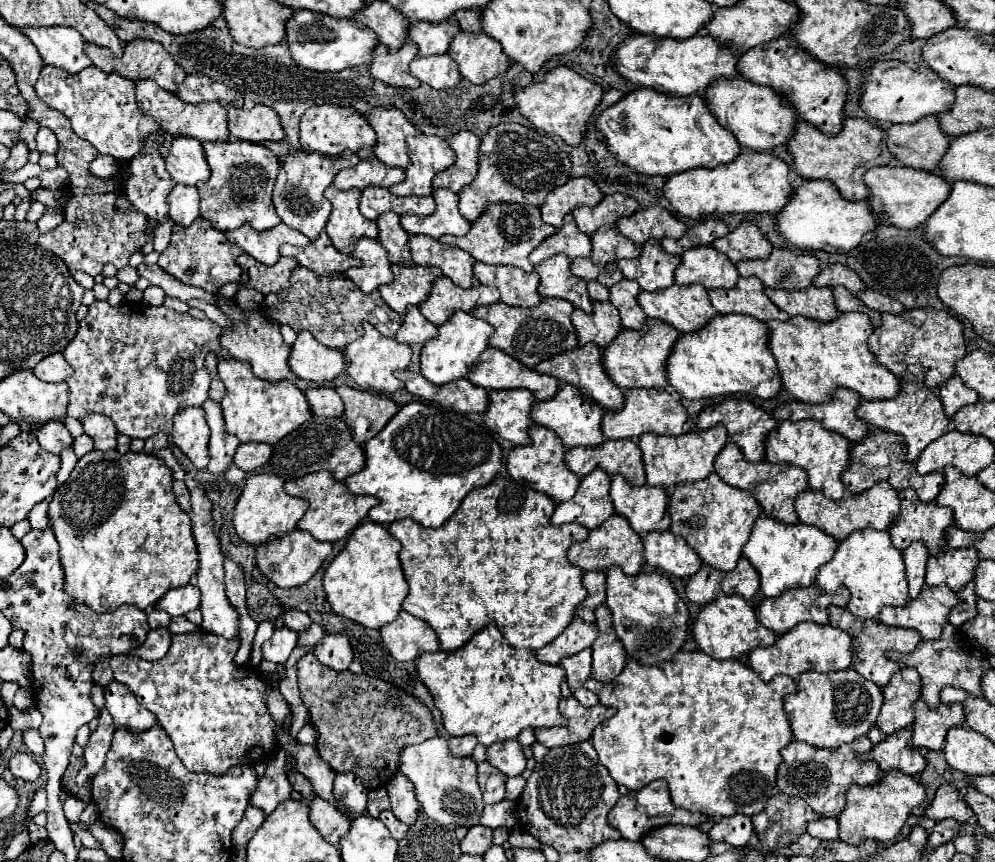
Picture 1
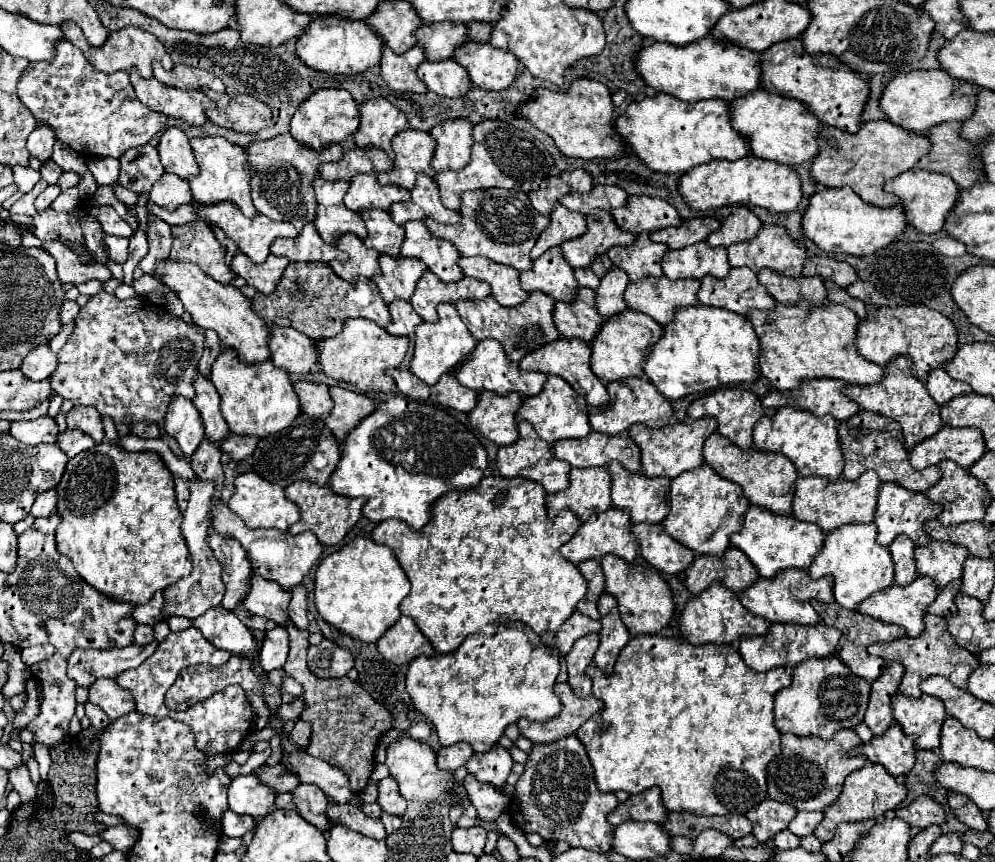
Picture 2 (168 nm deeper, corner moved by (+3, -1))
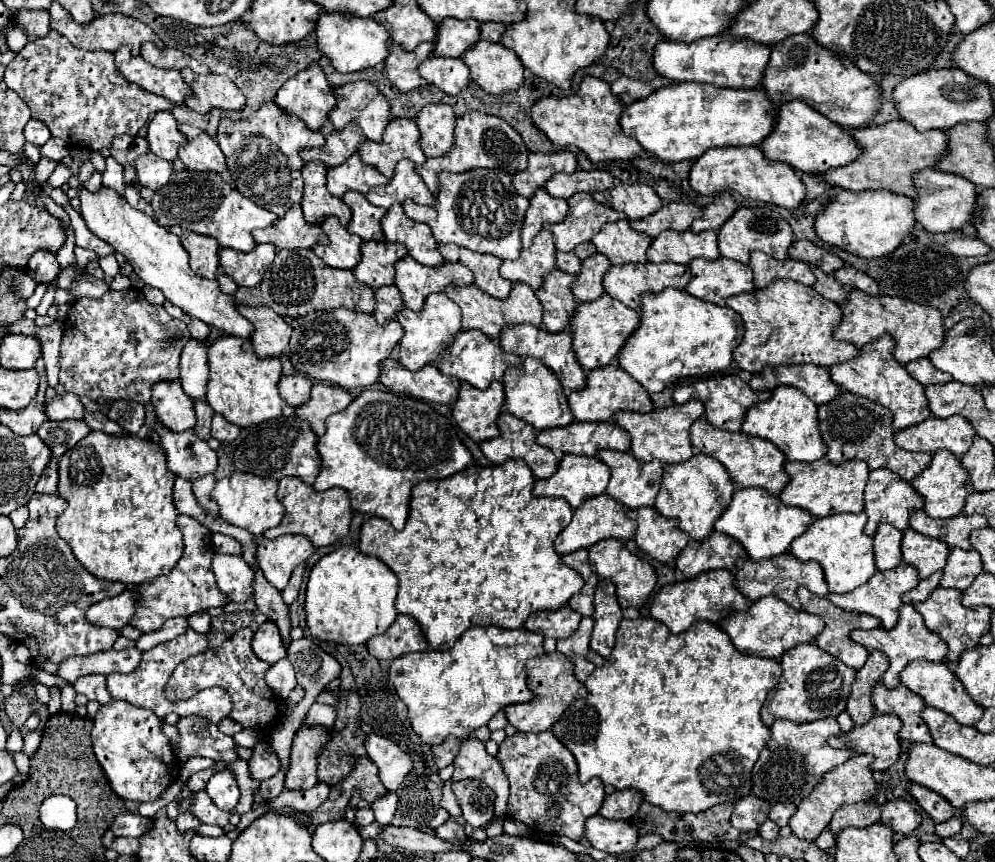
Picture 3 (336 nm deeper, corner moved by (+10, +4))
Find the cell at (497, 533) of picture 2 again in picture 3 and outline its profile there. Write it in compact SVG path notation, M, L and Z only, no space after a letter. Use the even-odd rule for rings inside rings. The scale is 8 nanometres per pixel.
M506 461L502 465L494 465L494 467L480 467L480 465L470 465L460 473L454 473L452 477L446 479L434 479L434 481L420 481L420 485L414 487L412 495L410 495L410 513L408 513L408 521L404 531L396 531L390 521L380 519L380 517L370 517L364 521L362 531L360 531L360 545L358 549L364 555L372 555L376 559L382 559L384 565L388 565L392 569L392 573L398 577L398 613L410 615L414 617L430 647L432 649L448 649L466 629L470 629L472 625L498 625L504 629L520 629L522 623L526 621L526 617L534 611L540 609L558 609L562 607L574 593L578 593L584 585L582 577L578 577L578 573L574 573L574 569L570 569L568 565L564 565L560 561L560 555L554 551L554 539L558 537L558 533L570 523L572 519L572 507L564 501L564 499L554 499L554 497L534 497L532 493L532 485L534 485L534 475L530 471L530 467L524 461Z

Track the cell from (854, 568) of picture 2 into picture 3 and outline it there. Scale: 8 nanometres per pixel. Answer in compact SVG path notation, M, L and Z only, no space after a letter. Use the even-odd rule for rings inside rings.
M838 513L830 517L814 519L808 525L808 531L796 537L790 545L790 553L800 561L816 561L822 565L830 593L850 593L856 587L864 585L874 573L874 553L872 537L864 533L866 513Z

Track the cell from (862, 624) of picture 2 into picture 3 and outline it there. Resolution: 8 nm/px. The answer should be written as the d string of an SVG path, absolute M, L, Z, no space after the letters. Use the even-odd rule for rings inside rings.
M810 595L810 599L804 599L802 601L802 609L808 611L808 613L812 613L812 615L822 617L824 623L826 623L824 625L824 631L814 639L816 645L822 651L826 651L826 653L834 655L836 659L840 659L842 663L846 663L848 667L852 667L856 671L862 669L862 665L864 665L864 661L868 657L868 651L862 645L858 645L858 643L854 643L850 639L850 631L852 629L874 629L874 627L880 627L880 621L876 617L872 617L872 615L866 615L866 613L850 613L850 611L844 611L844 609L832 605L826 597L818 597L818 595Z

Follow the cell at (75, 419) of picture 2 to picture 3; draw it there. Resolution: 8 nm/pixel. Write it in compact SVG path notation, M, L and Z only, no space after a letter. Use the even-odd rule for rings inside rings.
M74 393L56 395L52 401L46 403L46 415L52 421L82 419L82 413L84 413L84 405L80 403L78 395L74 395Z

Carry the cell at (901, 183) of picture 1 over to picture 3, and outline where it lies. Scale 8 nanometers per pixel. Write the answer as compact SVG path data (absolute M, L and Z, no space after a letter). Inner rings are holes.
M924 169L914 177L916 185L916 221L930 233L958 231L972 223L972 213L976 205L976 185L960 175L944 173L940 169Z

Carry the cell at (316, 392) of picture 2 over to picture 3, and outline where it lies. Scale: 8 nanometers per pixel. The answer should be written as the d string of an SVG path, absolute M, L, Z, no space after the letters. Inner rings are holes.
M282 377L278 381L280 397L292 407L298 407L310 399L310 387L310 381L304 377Z

